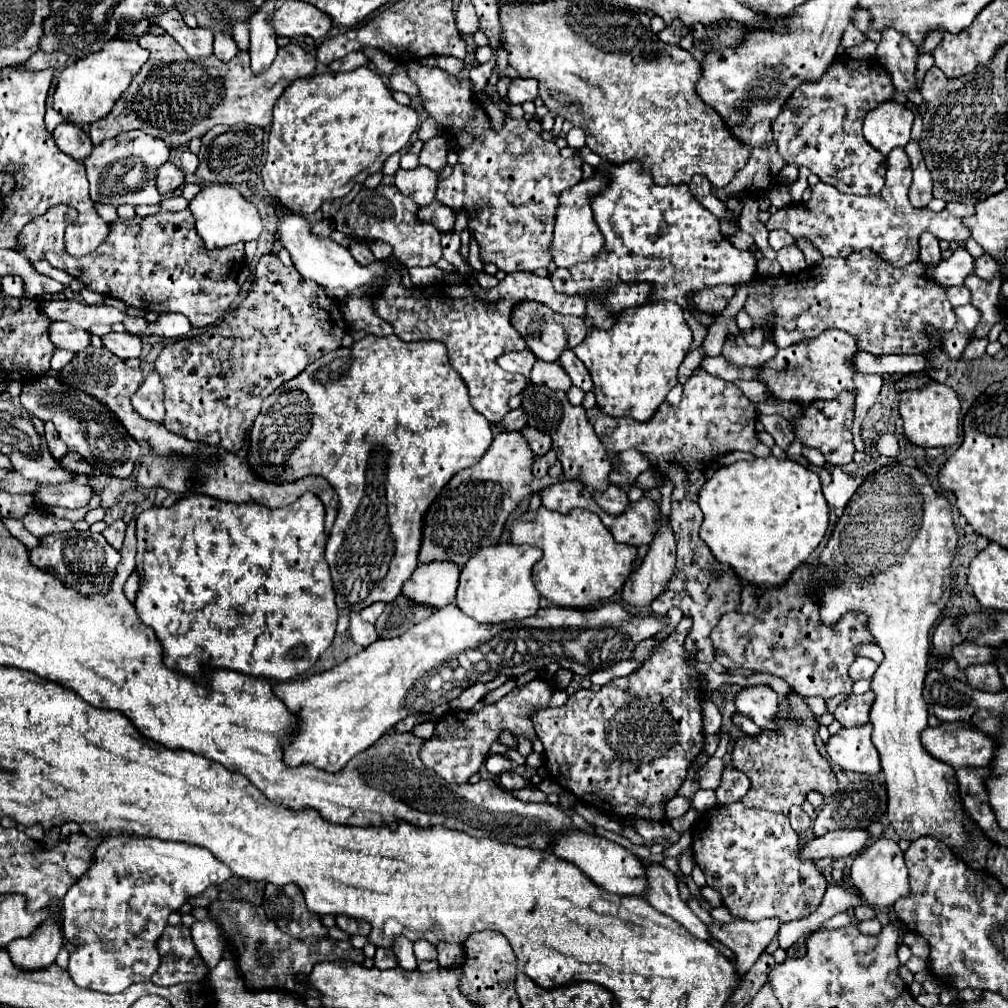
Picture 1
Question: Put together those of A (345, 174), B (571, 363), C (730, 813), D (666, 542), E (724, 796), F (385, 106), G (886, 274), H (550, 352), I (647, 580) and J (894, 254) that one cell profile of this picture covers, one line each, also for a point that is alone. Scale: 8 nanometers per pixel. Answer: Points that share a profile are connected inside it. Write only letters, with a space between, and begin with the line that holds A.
A F
B
C
D I
E
G
H
J

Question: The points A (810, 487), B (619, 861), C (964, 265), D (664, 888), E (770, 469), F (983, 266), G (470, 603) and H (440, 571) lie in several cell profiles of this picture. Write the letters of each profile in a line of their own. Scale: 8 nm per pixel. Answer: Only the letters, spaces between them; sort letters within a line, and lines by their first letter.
A E
B
C
D
F
G
H

